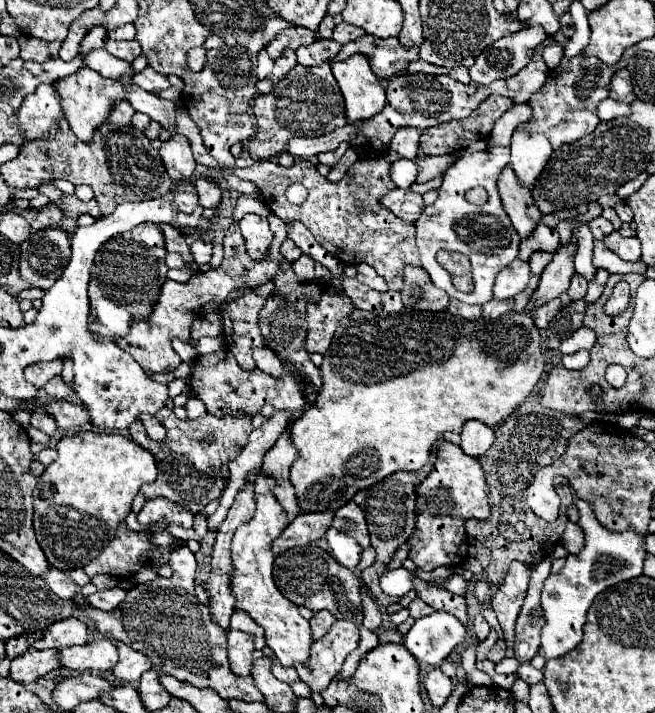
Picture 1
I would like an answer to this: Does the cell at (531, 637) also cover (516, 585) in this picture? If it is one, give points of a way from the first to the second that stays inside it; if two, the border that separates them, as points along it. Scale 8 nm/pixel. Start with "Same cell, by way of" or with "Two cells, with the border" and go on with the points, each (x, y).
Two cells, with the border (514, 657), (514, 627), (517, 618), (519, 617), (523, 602), (525, 601), (527, 590), (529, 589), (529, 582), (531, 577), (530, 565)

